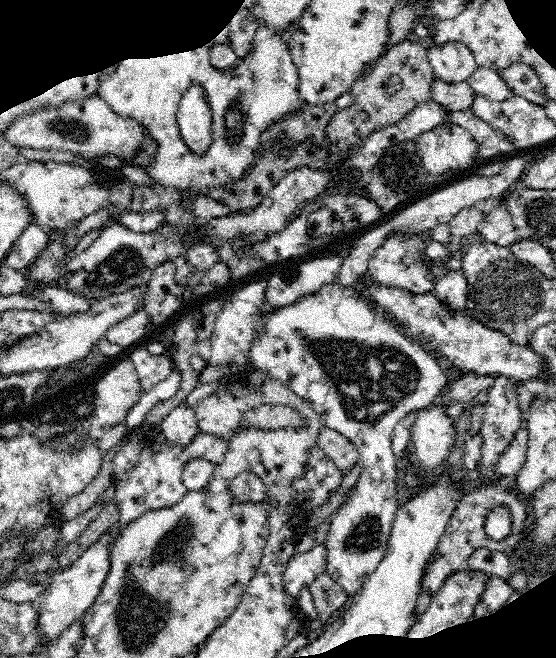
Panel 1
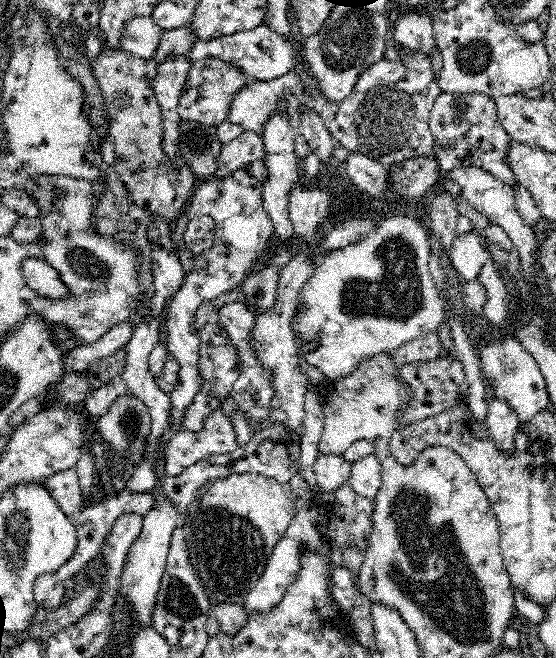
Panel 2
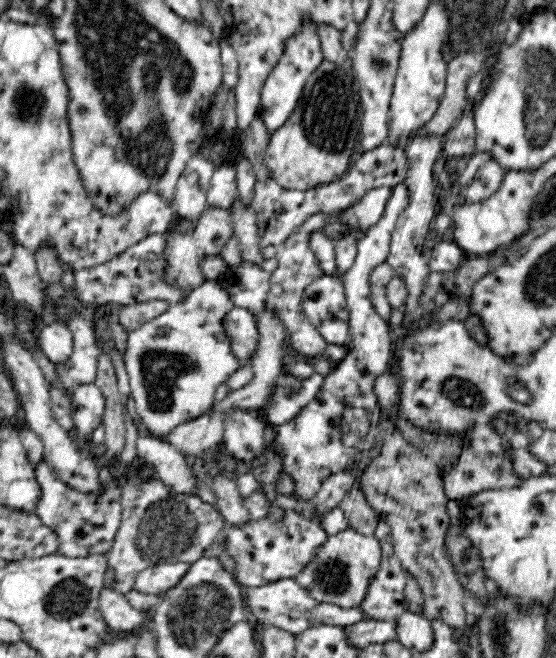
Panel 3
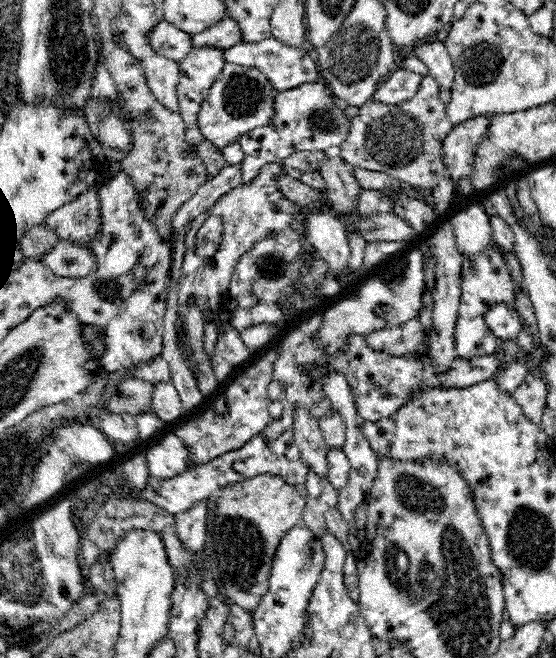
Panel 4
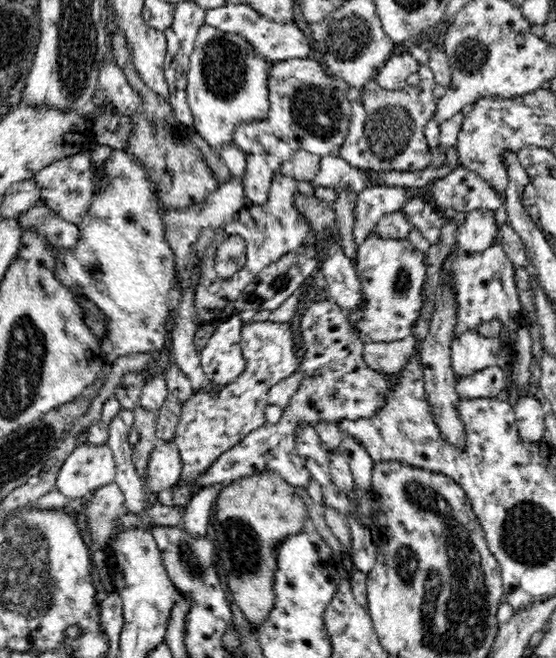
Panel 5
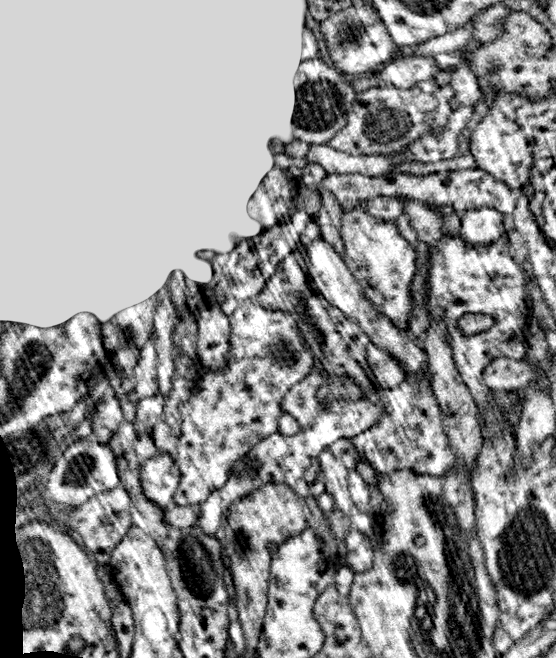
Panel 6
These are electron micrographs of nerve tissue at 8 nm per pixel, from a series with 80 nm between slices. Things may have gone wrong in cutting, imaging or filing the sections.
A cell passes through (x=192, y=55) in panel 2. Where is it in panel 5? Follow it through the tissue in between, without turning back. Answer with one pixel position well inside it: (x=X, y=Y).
(x=273, y=40)

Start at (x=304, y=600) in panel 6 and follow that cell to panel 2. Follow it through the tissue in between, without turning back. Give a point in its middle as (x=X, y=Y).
(x=284, y=565)

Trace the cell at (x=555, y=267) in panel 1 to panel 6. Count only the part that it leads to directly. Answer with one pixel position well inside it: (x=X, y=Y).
(x=403, y=73)

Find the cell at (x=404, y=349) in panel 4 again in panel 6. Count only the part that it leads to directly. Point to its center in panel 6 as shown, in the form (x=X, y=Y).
(x=388, y=371)

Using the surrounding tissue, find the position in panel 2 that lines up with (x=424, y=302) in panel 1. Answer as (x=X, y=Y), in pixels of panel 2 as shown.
(x=349, y=194)

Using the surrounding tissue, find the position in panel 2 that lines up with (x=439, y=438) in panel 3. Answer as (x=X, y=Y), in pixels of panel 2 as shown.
(x=120, y=226)

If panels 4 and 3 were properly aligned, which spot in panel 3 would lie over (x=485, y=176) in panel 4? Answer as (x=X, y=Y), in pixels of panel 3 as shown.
(x=82, y=496)

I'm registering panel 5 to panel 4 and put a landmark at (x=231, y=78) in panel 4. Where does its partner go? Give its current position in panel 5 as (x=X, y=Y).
(x=204, y=46)

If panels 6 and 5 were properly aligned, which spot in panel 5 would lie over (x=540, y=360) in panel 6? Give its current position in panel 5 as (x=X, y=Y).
(x=535, y=374)

